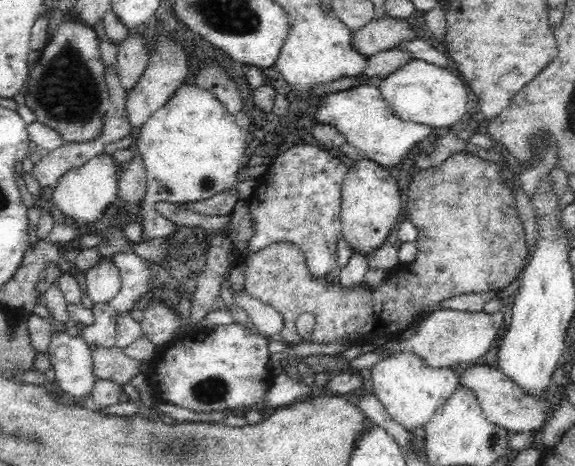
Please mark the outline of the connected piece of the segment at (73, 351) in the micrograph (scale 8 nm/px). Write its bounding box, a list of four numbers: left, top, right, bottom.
[49,332,96,400]

